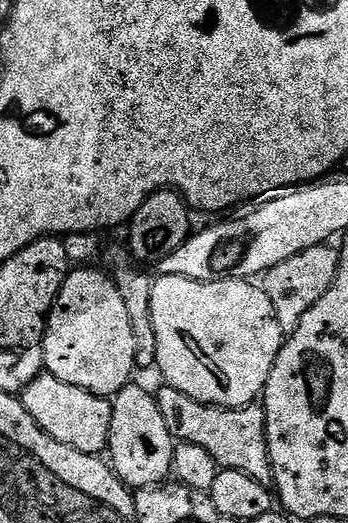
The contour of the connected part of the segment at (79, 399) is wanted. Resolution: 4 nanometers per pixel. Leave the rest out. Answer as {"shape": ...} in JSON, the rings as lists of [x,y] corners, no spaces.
{"shape":[[[43,374],[21,392],[20,399],[40,430],[47,432],[56,442],[89,456],[98,456],[107,451],[114,409],[107,397],[97,396],[95,392],[80,386],[68,386],[68,382],[60,382],[60,378]]]}

